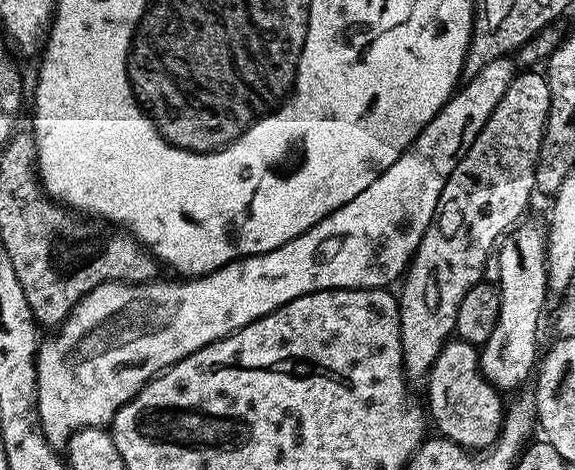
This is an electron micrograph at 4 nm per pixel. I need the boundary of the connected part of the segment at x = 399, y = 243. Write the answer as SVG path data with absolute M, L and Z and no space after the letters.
M512 57L491 60L483 72L454 90L440 112L422 128L417 139L401 153L395 164L391 164L391 168L387 168L387 172L377 175L374 182L355 196L355 200L347 200L347 204L332 210L326 218L319 220L319 224L295 236L295 240L287 240L287 244L266 254L242 256L210 274L177 280L181 282L104 282L84 294L64 322L50 333L53 335L40 343L37 351L37 421L46 440L55 448L61 448L74 431L108 427L117 410L162 370L199 352L199 348L275 312L299 296L320 290L376 290L388 287L388 282L396 283L412 262L413 254L435 216L439 196L451 172L455 172L459 160L463 160L471 144L475 144L475 136L479 136L487 120L491 120L491 112L495 112L499 100L503 100L503 92L507 92L514 73Z

